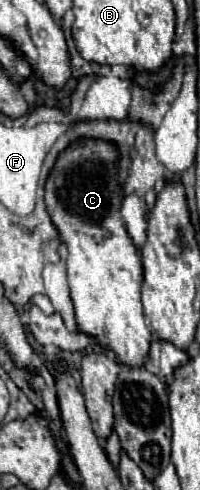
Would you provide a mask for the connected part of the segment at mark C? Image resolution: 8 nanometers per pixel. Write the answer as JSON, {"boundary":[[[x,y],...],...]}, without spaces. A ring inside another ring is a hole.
{"boundary":[[[81,137],[63,149],[45,183],[47,213],[67,245],[67,279],[77,325],[103,347],[113,349],[127,365],[143,365],[151,331],[141,307],[141,253],[121,217],[123,189],[119,181],[121,151],[115,143]]]}

